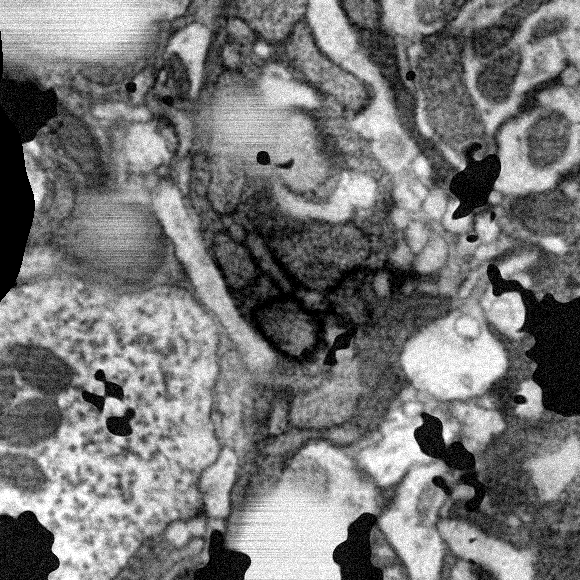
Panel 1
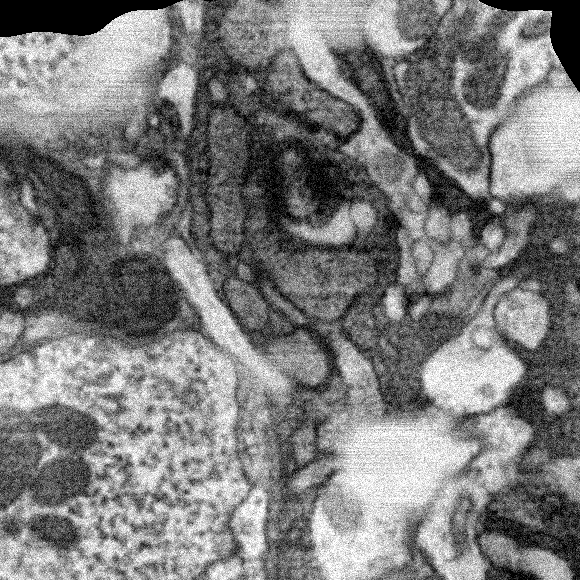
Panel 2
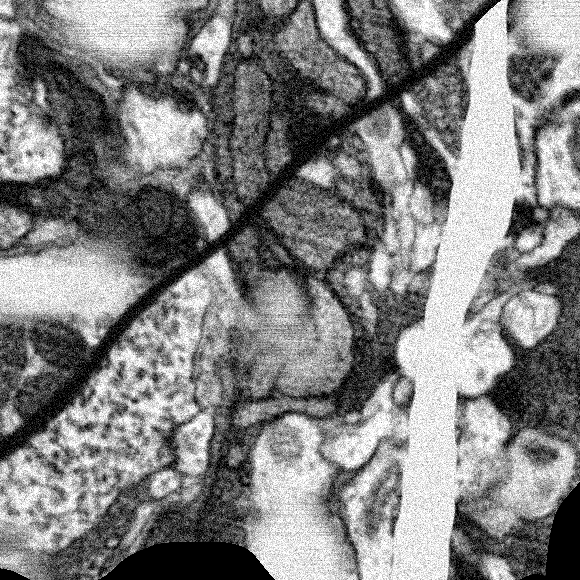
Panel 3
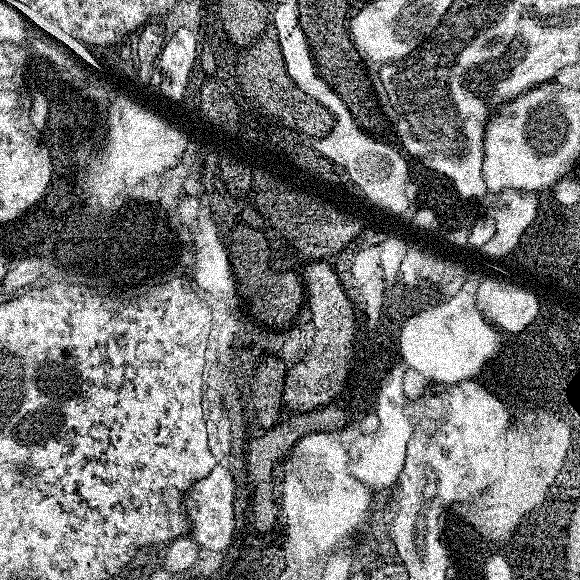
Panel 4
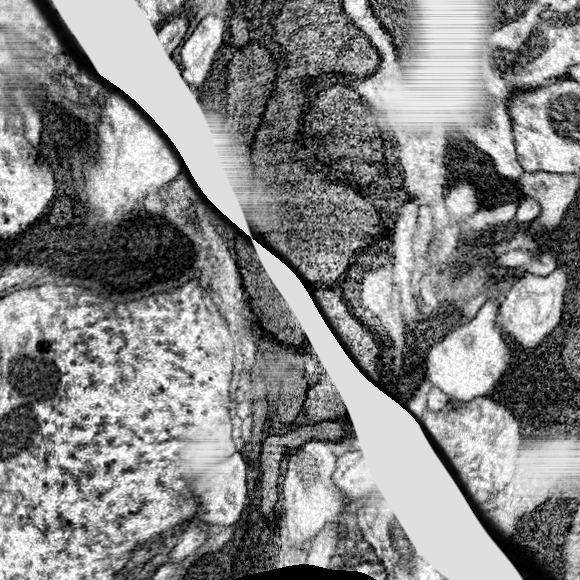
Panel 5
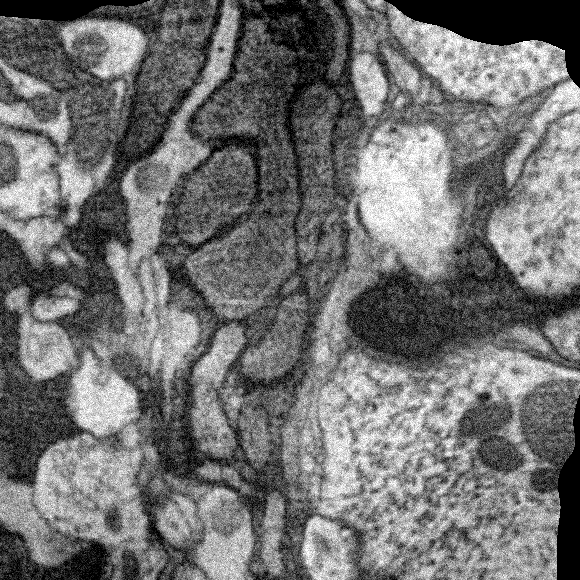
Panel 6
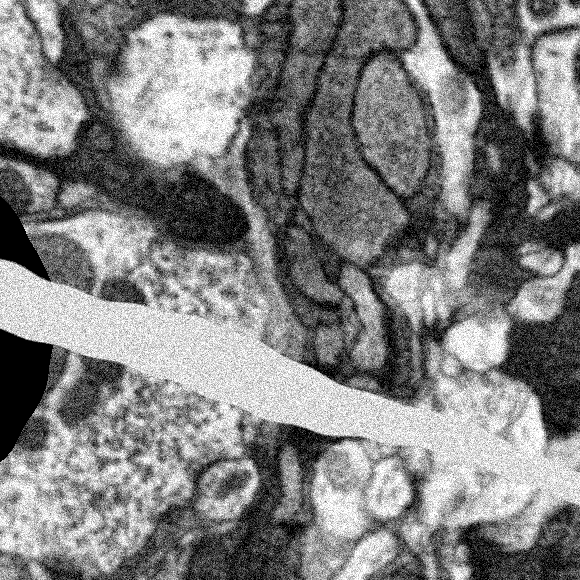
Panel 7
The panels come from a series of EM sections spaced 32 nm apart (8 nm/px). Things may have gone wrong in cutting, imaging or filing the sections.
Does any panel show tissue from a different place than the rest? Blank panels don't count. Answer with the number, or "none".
none

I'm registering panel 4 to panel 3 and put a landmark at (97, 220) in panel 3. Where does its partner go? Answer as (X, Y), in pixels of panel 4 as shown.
(76, 247)

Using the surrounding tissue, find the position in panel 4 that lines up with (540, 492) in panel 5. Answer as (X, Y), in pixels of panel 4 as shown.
(535, 490)

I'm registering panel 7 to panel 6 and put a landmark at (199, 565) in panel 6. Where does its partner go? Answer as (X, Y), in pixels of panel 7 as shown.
(367, 531)

